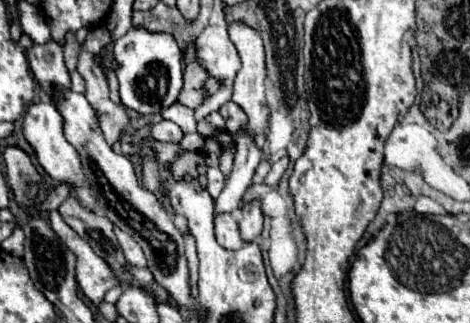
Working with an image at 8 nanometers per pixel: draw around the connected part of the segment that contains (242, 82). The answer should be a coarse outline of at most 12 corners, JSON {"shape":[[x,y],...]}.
{"shape":[[244,23],[228,27],[242,59],[232,101],[268,153],[262,39]]}

